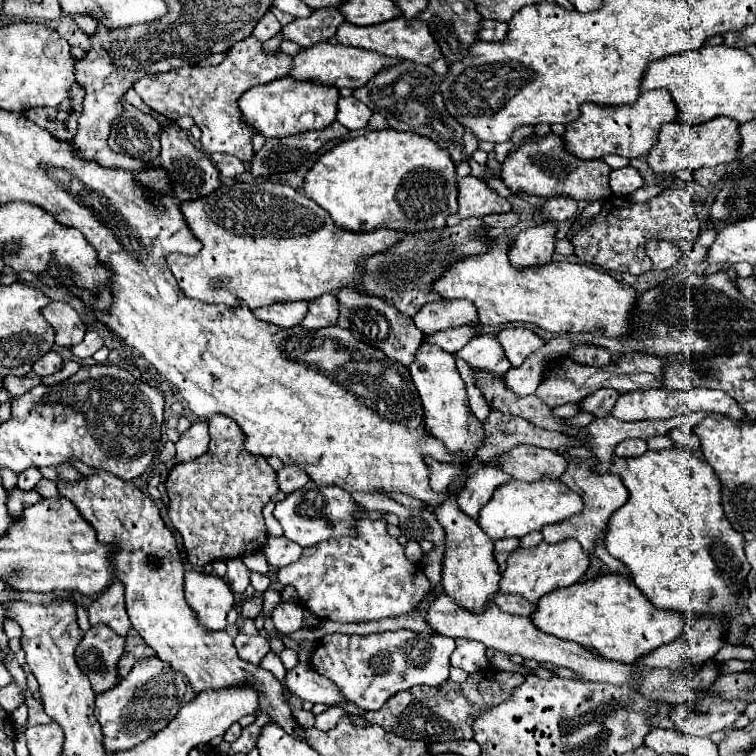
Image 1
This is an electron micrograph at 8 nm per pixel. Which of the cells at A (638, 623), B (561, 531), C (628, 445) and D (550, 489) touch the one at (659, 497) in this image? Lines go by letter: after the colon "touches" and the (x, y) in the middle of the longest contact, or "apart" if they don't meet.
A: touches (650, 601)
B: touches (618, 507)
C: touches (631, 456)
D: apart

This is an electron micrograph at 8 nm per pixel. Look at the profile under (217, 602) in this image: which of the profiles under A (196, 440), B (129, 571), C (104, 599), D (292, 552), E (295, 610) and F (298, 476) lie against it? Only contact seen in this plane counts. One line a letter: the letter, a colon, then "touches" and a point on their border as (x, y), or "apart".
A: apart
B: touches (193, 610)
C: apart
D: apart
E: apart
F: apart

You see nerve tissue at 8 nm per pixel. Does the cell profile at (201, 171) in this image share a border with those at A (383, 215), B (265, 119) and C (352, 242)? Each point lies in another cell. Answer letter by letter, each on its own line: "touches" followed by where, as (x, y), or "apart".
A: apart
B: apart
C: touches (201, 197)

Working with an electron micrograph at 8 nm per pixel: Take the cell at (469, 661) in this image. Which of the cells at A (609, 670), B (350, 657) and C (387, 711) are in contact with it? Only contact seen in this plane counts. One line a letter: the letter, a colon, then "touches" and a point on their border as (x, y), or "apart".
A: touches (473, 639)
B: touches (451, 653)
C: touches (479, 670)

